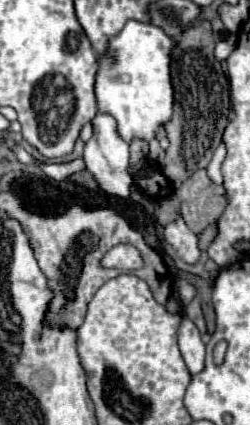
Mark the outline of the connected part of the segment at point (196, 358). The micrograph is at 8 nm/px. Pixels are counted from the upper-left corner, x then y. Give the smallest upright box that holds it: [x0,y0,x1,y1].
[178,318,206,374]

